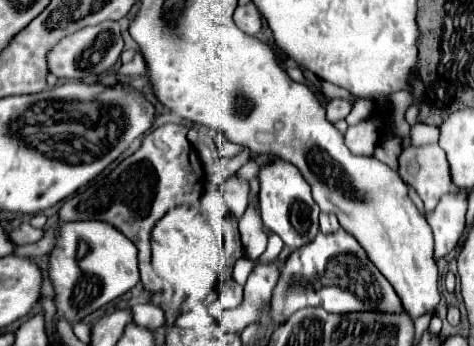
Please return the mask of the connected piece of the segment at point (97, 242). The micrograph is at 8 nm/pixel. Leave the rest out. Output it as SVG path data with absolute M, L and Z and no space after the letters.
M103 220L63 222L57 246L49 254L49 278L55 288L59 314L75 324L139 282L137 246L121 230Z

